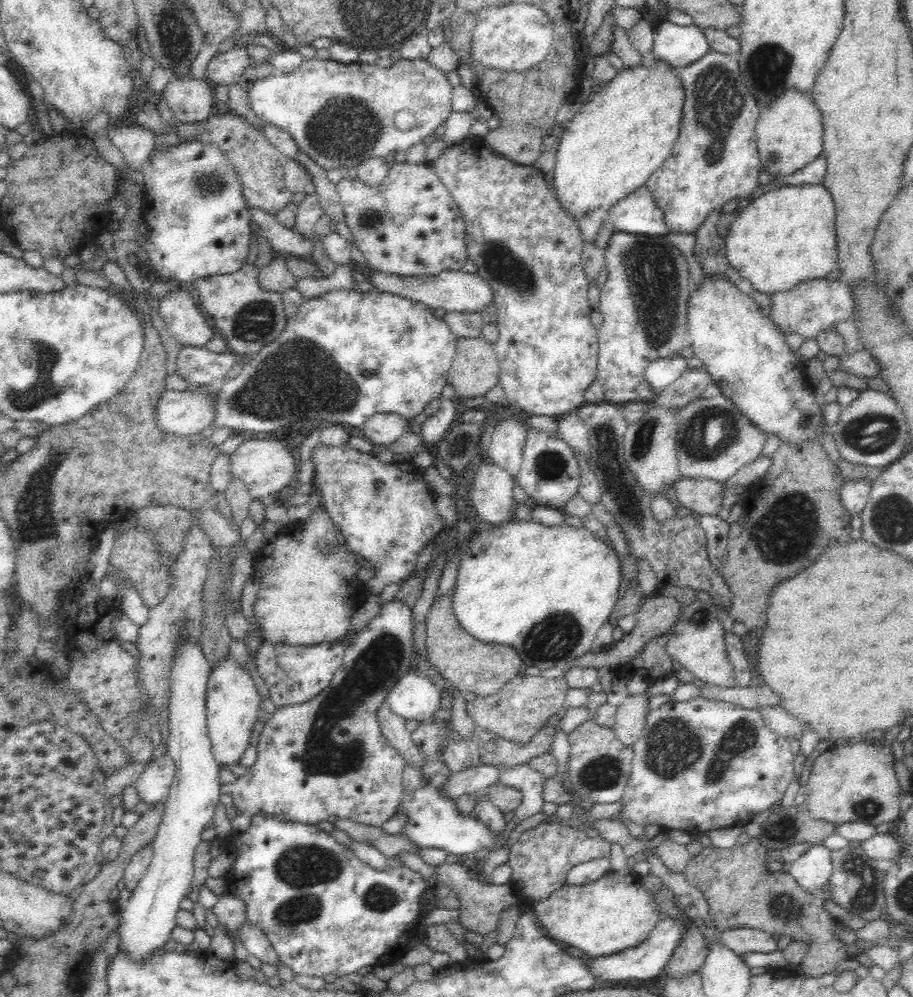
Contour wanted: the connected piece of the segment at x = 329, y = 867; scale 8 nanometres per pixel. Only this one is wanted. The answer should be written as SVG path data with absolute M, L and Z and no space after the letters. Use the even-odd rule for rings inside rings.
M265 813L256 814L250 824L250 827L244 832L233 831L225 839L224 851L226 854L233 856L233 864L230 868L230 880L234 882L234 892L237 893L238 899L244 901L246 905L246 922L250 925L262 929L262 933L268 937L270 945L274 947L276 954L279 956L279 962L291 968L296 978L301 980L301 976L323 978L327 974L332 974L341 978L345 974L358 972L364 966L388 965L398 961L408 950L408 944L419 933L418 922L426 915L426 912L420 912L420 895L427 890L427 883L421 878L420 874L413 872L408 867L390 868L388 872L374 870L365 862L362 862L350 847L338 843L332 835L327 832L316 832L316 846L297 846L296 845L296 826L298 822L282 821L280 818Z

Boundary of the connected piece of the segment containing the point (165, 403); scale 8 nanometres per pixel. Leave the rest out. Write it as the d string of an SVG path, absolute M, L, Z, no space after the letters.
M212 384L196 392L165 391L155 407L154 423L164 435L193 435L212 425L215 415Z

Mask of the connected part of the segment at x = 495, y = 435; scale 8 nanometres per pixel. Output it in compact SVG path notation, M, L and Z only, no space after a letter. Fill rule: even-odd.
M512 417L501 420L492 432L487 458L506 470L512 479L520 472L527 432L524 421Z

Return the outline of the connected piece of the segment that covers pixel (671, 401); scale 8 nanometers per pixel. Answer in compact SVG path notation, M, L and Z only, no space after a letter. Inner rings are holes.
M687 368L678 380L669 384L651 403L662 409L687 406L703 397L704 390L712 382L711 376L702 369Z

